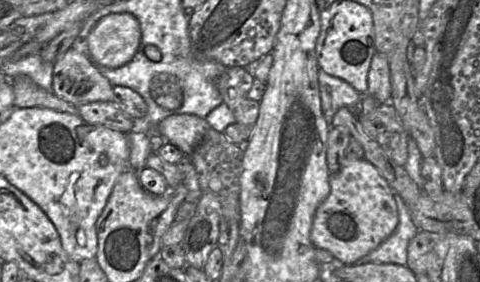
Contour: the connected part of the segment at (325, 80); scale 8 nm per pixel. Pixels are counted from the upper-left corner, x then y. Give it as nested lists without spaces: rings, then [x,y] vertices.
[[[319,69],[318,71],[318,81],[321,109],[329,126],[339,108],[358,107],[364,97],[348,82],[327,74],[323,69]]]

